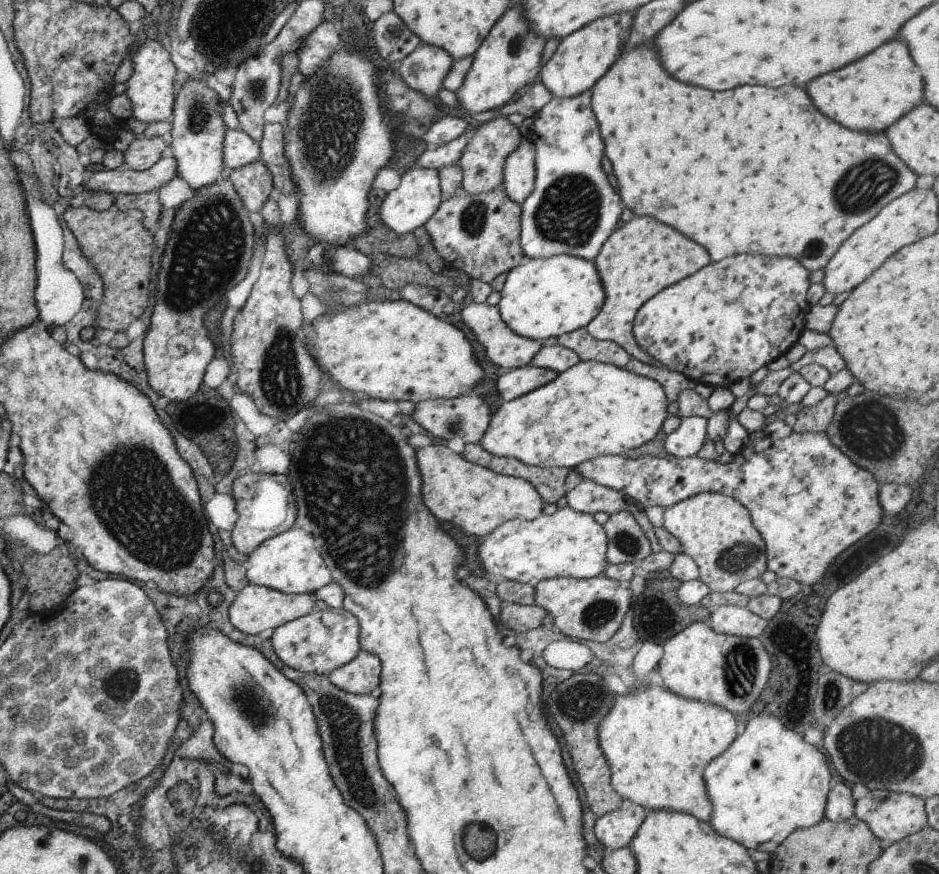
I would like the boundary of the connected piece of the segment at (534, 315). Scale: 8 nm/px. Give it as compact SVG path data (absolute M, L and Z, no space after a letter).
M555 255L542 259L529 259L523 265L517 265L509 270L504 285L500 291L497 304L502 321L519 336L539 342L554 341L557 337L586 327L605 300L604 288L593 262L583 260L573 255Z

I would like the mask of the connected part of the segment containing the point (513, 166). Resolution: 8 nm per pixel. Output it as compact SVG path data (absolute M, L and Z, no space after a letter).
M521 137L515 150L505 157L501 190L520 205L532 191L534 178L534 144Z

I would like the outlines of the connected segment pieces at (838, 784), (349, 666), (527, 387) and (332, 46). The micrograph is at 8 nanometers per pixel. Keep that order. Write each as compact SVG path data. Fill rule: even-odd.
M835 776L830 781L830 791L824 806L824 818L831 822L845 822L854 816L851 786Z
M360 650L352 661L331 671L327 678L339 690L366 695L379 684L379 662L371 653Z
M525 365L502 374L496 382L496 388L503 400L510 401L551 382L557 375L554 370Z
M322 19L296 48L295 54L299 60L298 72L303 77L308 75L337 48L339 48L339 38L332 33L329 22Z

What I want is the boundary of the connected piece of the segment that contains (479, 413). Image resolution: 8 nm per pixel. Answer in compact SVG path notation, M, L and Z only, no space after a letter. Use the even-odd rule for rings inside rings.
M471 394L461 395L460 397L439 400L429 400L429 402L415 403L417 408L413 412L413 419L427 432L433 436L448 441L453 437L459 437L465 445L467 443L479 443L482 434L488 427L490 421L490 412L487 403L477 396Z

